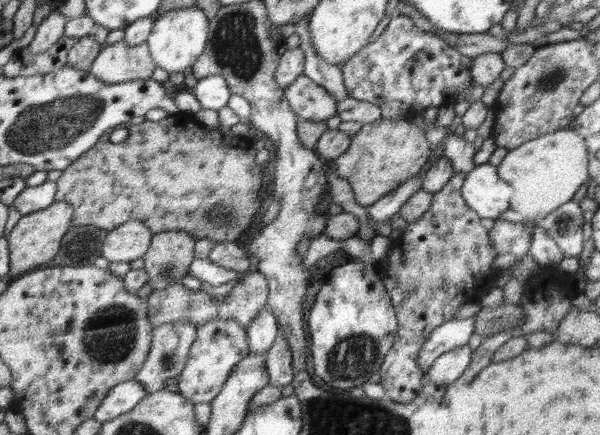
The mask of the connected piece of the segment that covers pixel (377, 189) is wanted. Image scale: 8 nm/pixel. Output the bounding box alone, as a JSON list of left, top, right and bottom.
[333,117,430,208]

